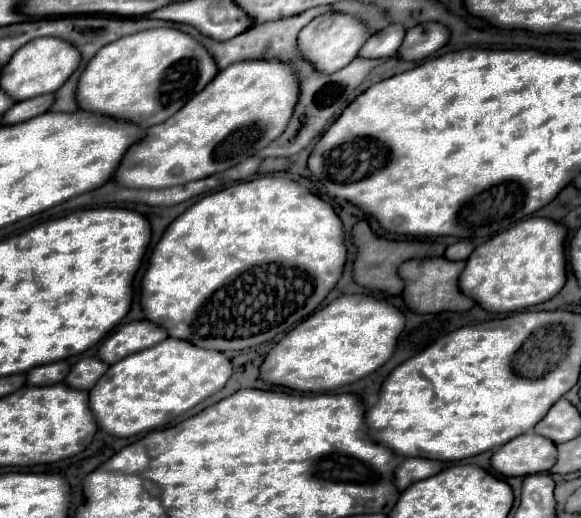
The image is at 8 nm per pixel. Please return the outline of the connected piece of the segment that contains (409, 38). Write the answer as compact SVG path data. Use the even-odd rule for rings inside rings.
M427 22L407 30L401 48L397 50L397 58L405 62L419 62L435 54L449 40L449 30L443 24Z

